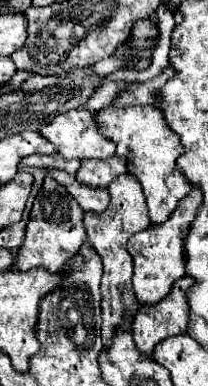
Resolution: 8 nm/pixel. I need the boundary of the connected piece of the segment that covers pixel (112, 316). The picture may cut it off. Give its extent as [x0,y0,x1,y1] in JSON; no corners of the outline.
[83,173,151,347]

